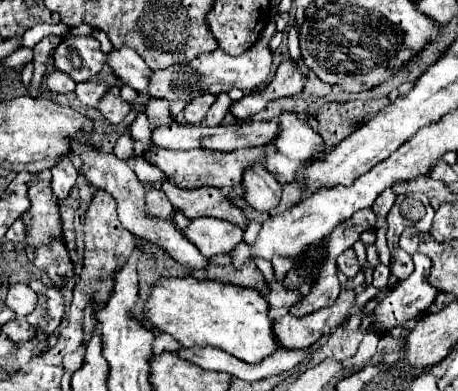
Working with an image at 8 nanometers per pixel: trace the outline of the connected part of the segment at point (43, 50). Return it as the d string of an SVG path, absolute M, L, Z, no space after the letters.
M69 33L65 35L47 35L45 39L41 39L35 45L35 55L33 55L33 79L31 79L31 87L29 87L29 97L39 97L41 87L43 87L43 75L45 75L45 63L49 59L49 53L63 41L67 39Z

